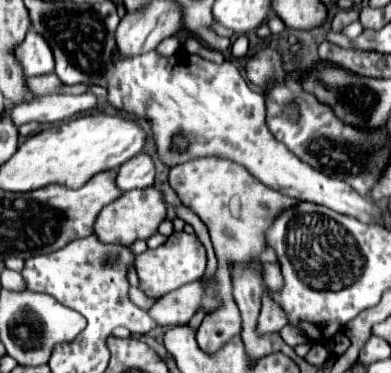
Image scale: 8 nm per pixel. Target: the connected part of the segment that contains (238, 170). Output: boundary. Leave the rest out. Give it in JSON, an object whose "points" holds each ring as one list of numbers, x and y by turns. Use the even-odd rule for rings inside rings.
{"points":[[202,157,188,161,184,165,176,165,168,173,168,181,172,189,178,193,180,201,186,207,190,207,190,211,196,213,202,219,202,223,208,227,216,251,218,273,216,273,214,295,218,297,220,305,214,313,204,317,196,333,198,345,204,351,212,353,220,349,230,337,240,336,242,331,240,311,232,297,232,267,248,265,248,269,260,269,260,275,264,277,264,265,260,263,258,257,268,247,266,231,282,211,298,205,300,201,266,187,264,183,254,179,242,165,218,157],[232,303,236,306,234,314,232,314]]}

